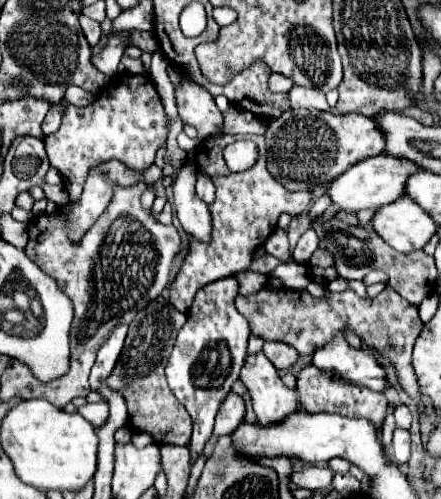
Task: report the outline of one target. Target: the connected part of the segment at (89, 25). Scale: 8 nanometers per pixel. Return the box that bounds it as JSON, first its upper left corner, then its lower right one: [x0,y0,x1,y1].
[79,16,101,46]

